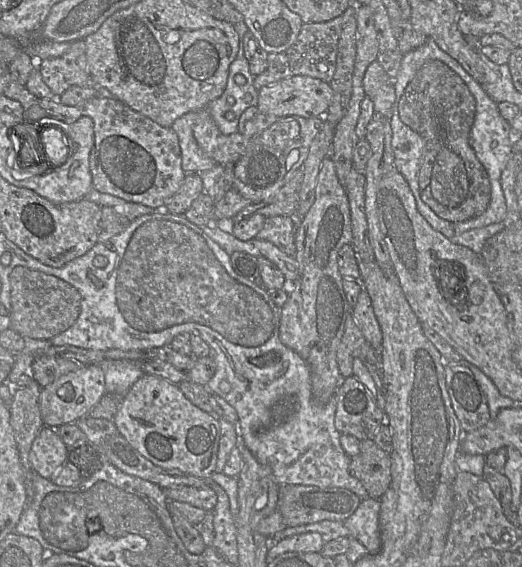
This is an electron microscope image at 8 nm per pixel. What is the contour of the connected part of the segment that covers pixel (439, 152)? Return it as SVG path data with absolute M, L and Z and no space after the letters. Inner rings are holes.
M440 60L427 61L399 101L399 117L425 142L419 170L421 199L442 219L457 223L481 215L491 200L488 173L470 145L476 101L466 83Z

